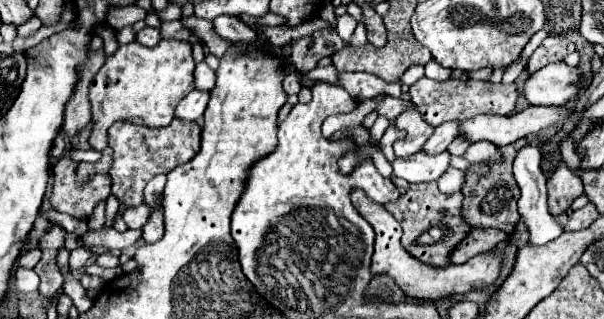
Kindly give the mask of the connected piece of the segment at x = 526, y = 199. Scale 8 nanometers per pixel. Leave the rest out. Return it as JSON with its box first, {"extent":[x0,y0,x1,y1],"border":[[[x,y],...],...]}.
{"extent":[514,146,564,246],"border":[[[524,146],[524,150],[518,150],[516,160],[514,160],[514,178],[522,192],[522,196],[518,200],[518,212],[530,230],[530,244],[536,244],[536,246],[546,244],[564,232],[564,228],[560,224],[556,224],[548,212],[546,178],[542,176],[542,170],[540,170],[540,158],[542,158],[542,154],[540,154],[538,146]]]}

